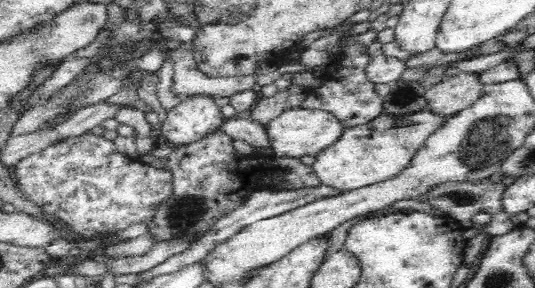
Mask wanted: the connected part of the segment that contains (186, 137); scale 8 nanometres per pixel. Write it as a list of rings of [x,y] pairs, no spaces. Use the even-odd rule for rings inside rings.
[[[198,95],[187,97],[180,103],[176,103],[174,107],[170,107],[167,110],[166,121],[162,121],[162,125],[158,125],[158,127],[161,130],[163,139],[172,141],[178,146],[183,146],[210,136],[225,121],[224,113],[222,113],[220,105],[216,103],[215,97],[212,95]]]

